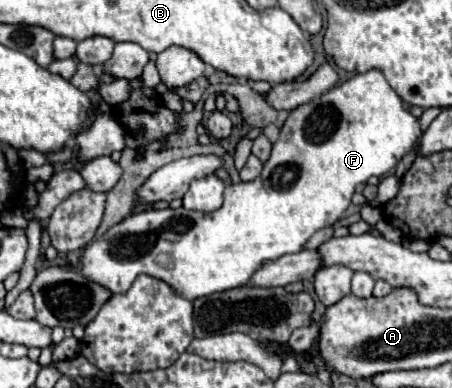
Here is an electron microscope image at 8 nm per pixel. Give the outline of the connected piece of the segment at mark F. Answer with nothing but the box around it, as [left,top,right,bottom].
[80,68,420,300]

